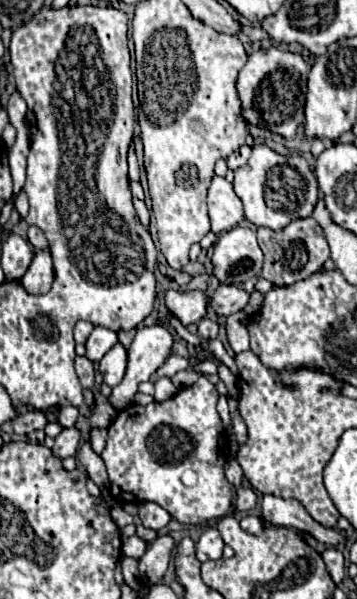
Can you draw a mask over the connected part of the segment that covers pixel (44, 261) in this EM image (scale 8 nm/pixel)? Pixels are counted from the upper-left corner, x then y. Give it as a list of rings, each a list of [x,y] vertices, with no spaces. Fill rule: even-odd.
[[[38,251],[34,255],[26,275],[20,281],[28,293],[34,293],[34,295],[48,293],[52,287],[52,281],[54,281],[54,267],[52,267],[50,251]]]

